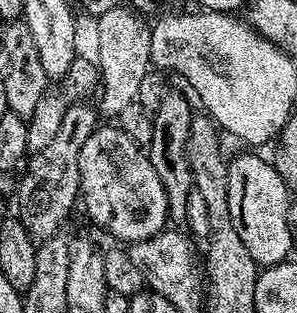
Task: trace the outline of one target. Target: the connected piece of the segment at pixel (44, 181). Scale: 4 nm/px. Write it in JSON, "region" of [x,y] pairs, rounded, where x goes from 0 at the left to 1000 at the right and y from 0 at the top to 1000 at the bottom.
{"region":[[[226,332],[202,393],[202,419],[189,419],[185,438],[162,454],[162,470],[148,470],[148,482],[111,492],[84,518],[81,540],[91,540],[91,553],[77,559],[74,581],[61,591],[61,671],[54,671],[54,690],[61,703],[81,712],[94,751],[118,776],[158,770],[185,757],[189,748],[212,741],[215,722],[209,716],[219,712],[236,665],[249,652],[256,658],[266,652],[276,597],[269,585],[269,470],[296,447],[296,431],[310,431],[316,415],[333,409],[333,399],[333,361],[313,332]]]}

